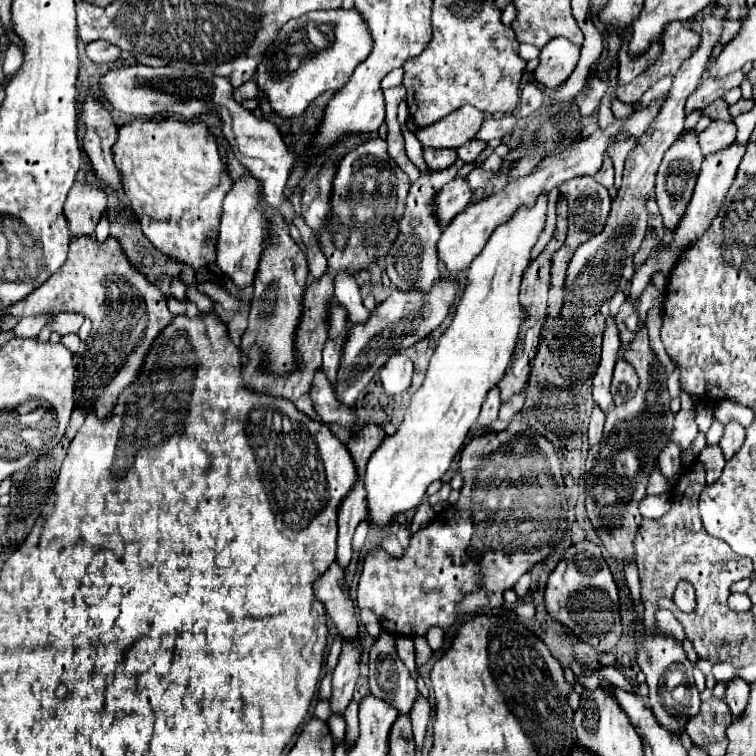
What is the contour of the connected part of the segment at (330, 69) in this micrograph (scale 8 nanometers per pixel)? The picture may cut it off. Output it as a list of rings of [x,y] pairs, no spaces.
[[[356,9],[312,11],[290,19],[278,31],[274,43],[262,53],[256,83],[280,117],[300,117],[320,93],[342,89],[358,63],[370,55],[372,45],[368,25]]]

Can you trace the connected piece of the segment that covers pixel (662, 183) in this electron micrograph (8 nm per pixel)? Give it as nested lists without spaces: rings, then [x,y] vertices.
[[[694,109],[688,117],[686,117],[686,131],[690,131],[690,135],[686,135],[686,139],[676,141],[664,155],[658,175],[656,175],[656,203],[660,207],[660,215],[664,219],[664,227],[674,229],[674,223],[678,223],[678,215],[682,215],[682,211],[686,209],[686,203],[690,203],[690,195],[694,191],[696,185],[696,177],[702,165],[702,153],[698,147],[698,137],[694,133],[694,127],[698,123],[698,119],[702,117],[700,109]]]

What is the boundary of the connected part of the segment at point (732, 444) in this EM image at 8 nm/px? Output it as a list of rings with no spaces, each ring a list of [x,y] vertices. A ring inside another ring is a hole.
[[[730,421],[726,425],[726,431],[724,431],[724,437],[720,441],[720,447],[724,451],[724,457],[726,459],[732,459],[732,455],[742,447],[744,443],[744,427],[736,421]]]

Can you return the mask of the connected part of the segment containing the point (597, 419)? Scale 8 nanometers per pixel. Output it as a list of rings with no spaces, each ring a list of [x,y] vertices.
[[[596,405],[594,411],[592,411],[592,417],[590,417],[590,431],[588,431],[588,437],[590,437],[590,445],[596,445],[604,439],[604,411]]]

